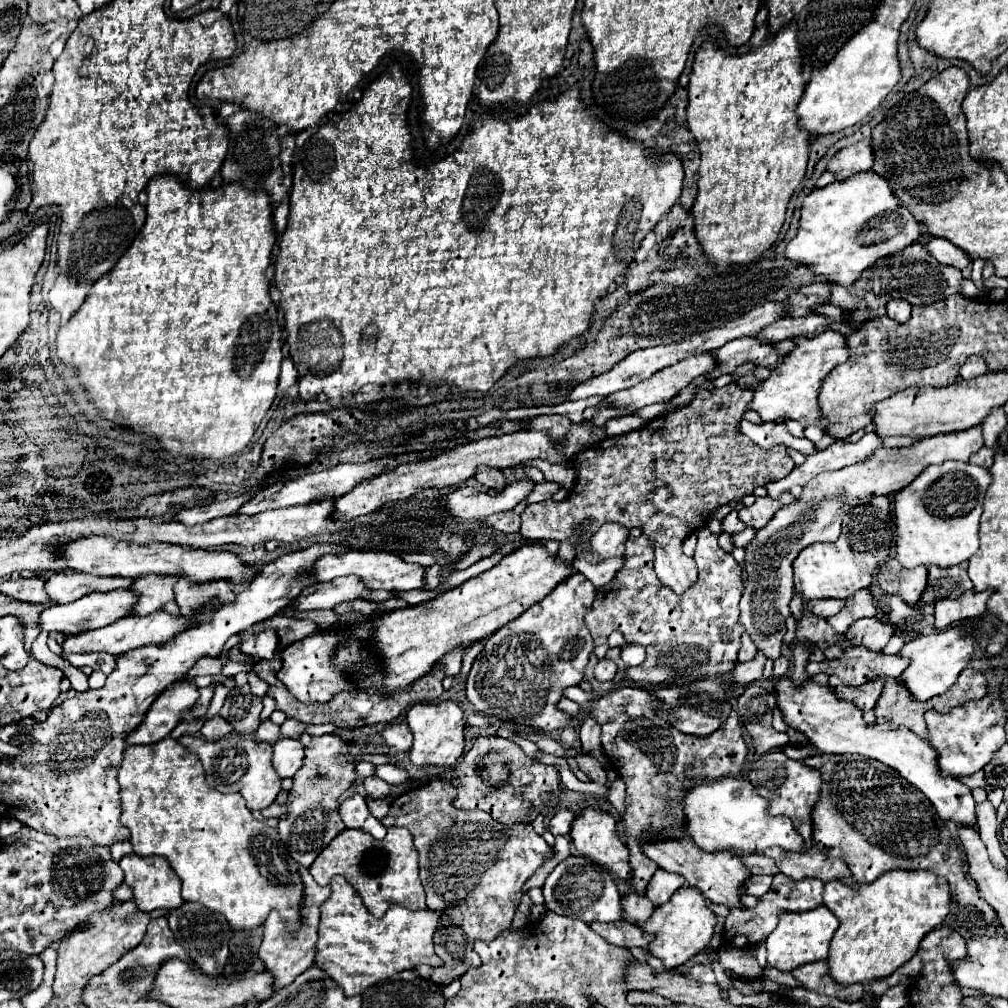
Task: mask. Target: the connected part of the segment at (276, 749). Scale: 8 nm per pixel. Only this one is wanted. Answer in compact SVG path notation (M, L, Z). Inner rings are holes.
M279 739L273 743L273 769L279 777L293 777L305 759L299 739Z

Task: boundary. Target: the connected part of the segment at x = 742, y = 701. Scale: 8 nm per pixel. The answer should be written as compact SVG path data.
M749 685L737 703L739 715L751 735L753 747L759 755L785 747L789 743L787 733L779 733L771 725L775 703L777 703L775 695L757 685Z

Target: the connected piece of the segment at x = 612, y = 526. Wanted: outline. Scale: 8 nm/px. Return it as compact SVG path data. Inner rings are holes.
M605 523L593 537L591 537L591 553L599 559L623 557L623 547L627 541L629 529L619 527L617 523Z

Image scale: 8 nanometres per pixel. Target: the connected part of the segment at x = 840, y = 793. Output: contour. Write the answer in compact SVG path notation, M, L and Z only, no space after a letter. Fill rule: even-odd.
M813 755L805 759L811 767L819 769L823 775L821 785L821 799L813 809L813 839L819 847L825 849L839 849L845 863L849 865L857 883L871 883L879 875L891 869L905 869L905 871L929 871L935 873L949 883L951 901L959 907L973 907L981 913L981 917L989 923L997 923L997 913L987 907L987 901L979 895L977 883L967 875L967 863L963 859L963 849L959 841L953 837L949 827L939 819L933 805L907 781L903 781L895 769L873 761L863 759L859 755Z

